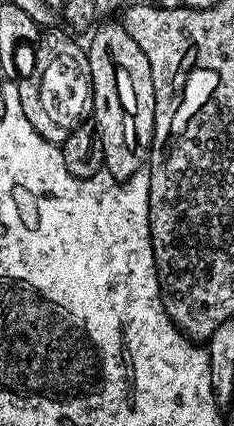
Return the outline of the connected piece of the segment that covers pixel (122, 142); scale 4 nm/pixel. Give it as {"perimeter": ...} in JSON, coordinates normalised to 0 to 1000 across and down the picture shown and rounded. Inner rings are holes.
{"perimeter":[[[521,56],[440,59],[415,68],[389,106],[368,108],[389,169],[397,291],[423,312],[453,404],[496,420],[538,420],[615,394],[658,324],[654,176],[620,120],[585,110]]]}

